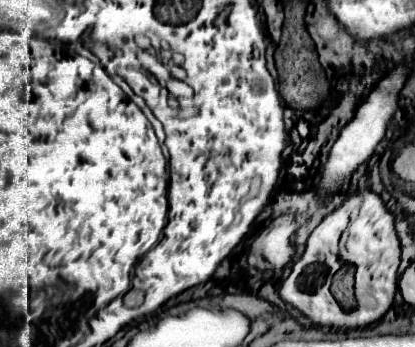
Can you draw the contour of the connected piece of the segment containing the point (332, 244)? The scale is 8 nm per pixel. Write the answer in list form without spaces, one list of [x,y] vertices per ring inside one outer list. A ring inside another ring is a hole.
[[[361,187],[349,193],[347,201],[329,213],[319,227],[309,235],[307,247],[301,259],[293,265],[291,275],[281,285],[281,299],[299,309],[313,325],[337,327],[337,329],[363,329],[377,323],[393,305],[397,293],[397,267],[399,237],[395,231],[395,219],[387,211],[383,199],[369,187]],[[347,263],[355,265],[355,295],[357,309],[347,313],[331,297],[331,275],[335,275]]]

